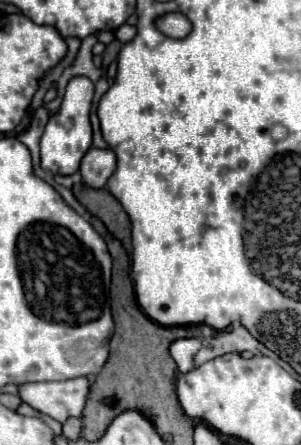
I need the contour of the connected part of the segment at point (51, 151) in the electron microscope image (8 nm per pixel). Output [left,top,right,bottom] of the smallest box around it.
[40,76,94,174]

